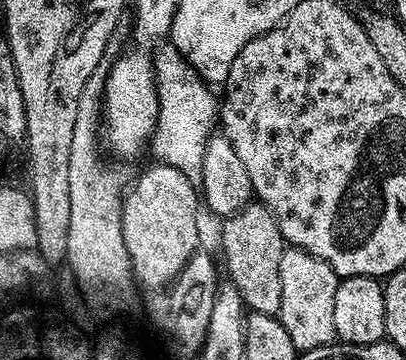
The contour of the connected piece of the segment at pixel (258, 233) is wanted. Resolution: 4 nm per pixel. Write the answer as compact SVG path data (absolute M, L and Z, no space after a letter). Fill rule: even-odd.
M251 202L236 214L225 217L222 228L222 252L230 270L229 281L242 295L242 302L250 312L278 316L282 305L280 260L288 245L270 209L261 202Z

